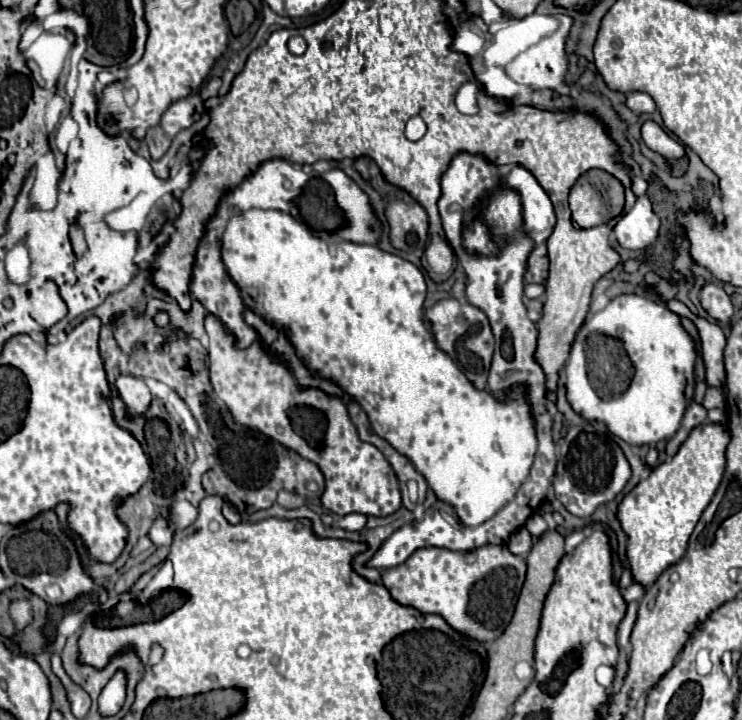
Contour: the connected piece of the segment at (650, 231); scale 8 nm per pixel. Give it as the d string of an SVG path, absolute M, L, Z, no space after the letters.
M638 198L634 208L618 220L614 228L614 236L618 238L622 248L642 252L656 242L658 228L660 228L660 220L652 210L650 200Z

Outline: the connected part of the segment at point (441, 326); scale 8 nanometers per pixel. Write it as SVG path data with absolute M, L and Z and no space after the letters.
M446 298L428 308L424 312L424 320L430 322L430 330L438 348L452 358L452 362L468 376L468 380L472 380L476 388L486 388L488 368L494 352L494 336L486 314L470 304L460 304L454 298Z

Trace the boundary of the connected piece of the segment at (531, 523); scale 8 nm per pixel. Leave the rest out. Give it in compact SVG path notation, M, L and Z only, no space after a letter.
M534 514L534 516L530 516L530 518L528 518L526 528L528 528L528 530L530 530L530 534L538 540L538 538L548 530L548 524L544 522L544 518L542 518L540 514Z

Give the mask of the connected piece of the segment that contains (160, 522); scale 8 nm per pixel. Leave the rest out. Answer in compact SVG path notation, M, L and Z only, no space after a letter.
M158 518L150 530L148 530L148 538L156 544L156 546L170 546L172 542L172 532L176 528L166 520L166 518Z

